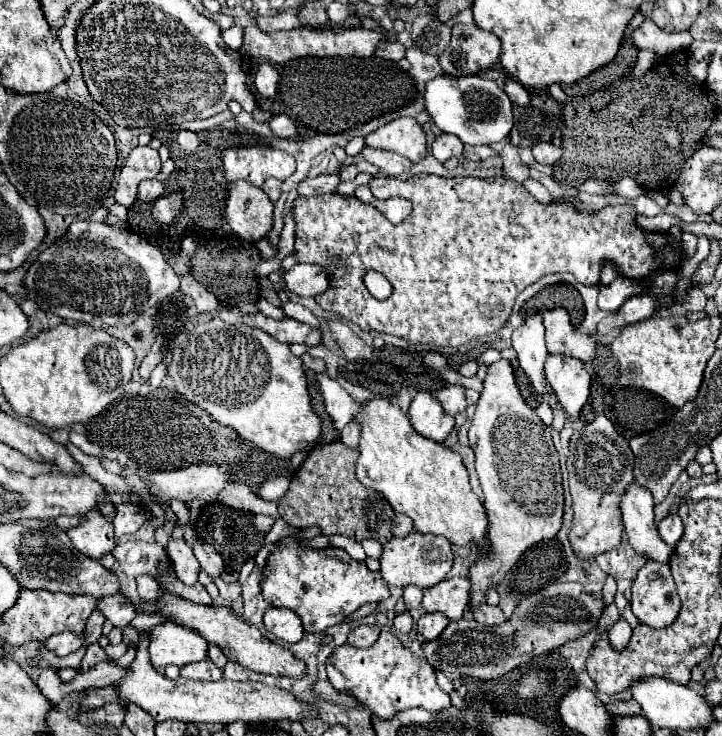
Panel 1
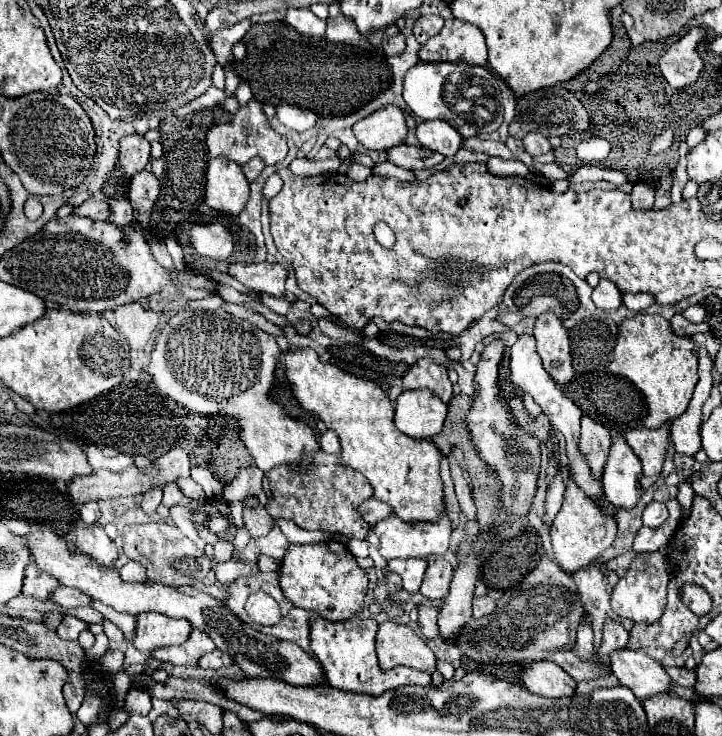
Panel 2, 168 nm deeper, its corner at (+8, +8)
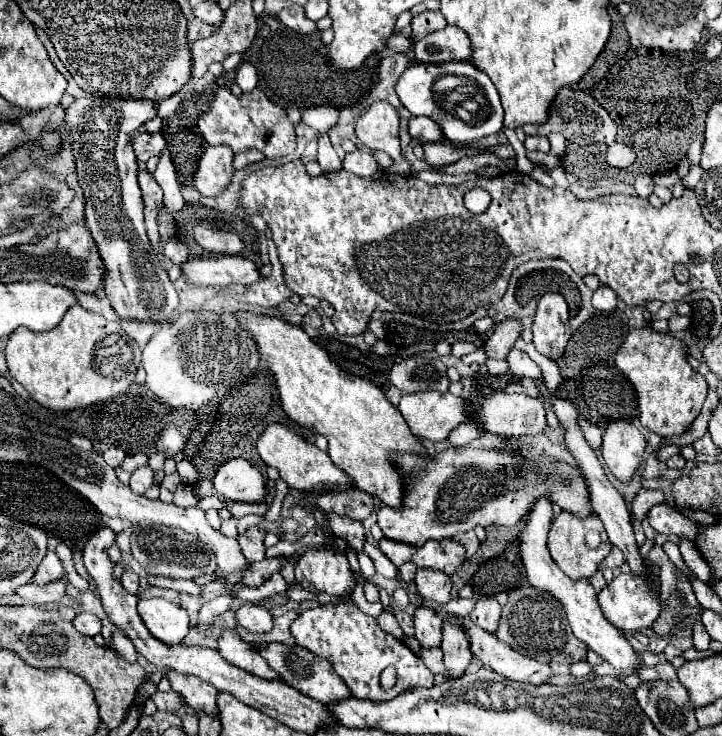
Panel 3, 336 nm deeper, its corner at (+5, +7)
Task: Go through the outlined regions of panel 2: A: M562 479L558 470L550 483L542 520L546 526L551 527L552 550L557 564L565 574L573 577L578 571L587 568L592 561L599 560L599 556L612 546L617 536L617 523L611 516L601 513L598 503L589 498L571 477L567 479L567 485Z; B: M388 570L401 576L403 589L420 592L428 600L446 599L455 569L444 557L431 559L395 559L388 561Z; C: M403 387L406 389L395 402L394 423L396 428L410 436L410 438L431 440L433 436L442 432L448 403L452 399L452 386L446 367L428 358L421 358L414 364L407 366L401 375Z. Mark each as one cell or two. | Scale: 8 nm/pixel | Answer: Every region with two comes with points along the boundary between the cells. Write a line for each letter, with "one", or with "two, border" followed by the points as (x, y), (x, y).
A: two, border (566, 485), (560, 508), (553, 519), (551, 527)
B: two, border (427, 559), (423, 575), (419, 591)
C: two, border (406, 391), (408, 389), (427, 388), (447, 404)

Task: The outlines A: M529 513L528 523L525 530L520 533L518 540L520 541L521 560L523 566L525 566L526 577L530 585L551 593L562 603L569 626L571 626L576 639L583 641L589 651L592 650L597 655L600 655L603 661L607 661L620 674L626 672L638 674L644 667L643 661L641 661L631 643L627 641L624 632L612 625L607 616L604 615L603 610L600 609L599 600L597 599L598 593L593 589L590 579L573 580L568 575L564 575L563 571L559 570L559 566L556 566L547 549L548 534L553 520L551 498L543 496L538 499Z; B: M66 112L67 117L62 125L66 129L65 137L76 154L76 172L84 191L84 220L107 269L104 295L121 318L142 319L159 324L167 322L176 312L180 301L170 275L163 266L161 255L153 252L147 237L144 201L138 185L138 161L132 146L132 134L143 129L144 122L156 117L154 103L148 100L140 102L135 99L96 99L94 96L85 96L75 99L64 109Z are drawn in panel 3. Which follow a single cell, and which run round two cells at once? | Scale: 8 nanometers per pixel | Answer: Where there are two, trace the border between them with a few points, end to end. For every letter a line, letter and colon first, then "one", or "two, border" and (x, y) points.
A: one
B: one

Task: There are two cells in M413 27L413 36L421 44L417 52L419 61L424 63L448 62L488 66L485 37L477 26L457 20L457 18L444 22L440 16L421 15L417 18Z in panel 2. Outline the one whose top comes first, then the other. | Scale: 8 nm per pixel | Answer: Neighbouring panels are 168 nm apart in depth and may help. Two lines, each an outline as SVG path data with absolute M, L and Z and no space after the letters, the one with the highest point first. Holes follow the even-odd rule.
M421 15L417 18L416 23L413 24L413 36L421 45L428 42L432 36L438 34L444 26L443 18L436 15Z
M457 18L446 20L438 34L420 45L417 57L424 63L448 62L488 66L484 34L477 26Z

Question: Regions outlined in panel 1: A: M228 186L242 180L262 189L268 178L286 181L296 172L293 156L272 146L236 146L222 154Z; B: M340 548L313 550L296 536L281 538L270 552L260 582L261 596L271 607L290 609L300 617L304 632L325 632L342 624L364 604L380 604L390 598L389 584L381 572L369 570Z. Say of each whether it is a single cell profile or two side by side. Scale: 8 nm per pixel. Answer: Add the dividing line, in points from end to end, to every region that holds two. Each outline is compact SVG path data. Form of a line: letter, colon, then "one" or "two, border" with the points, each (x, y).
A: one
B: one

